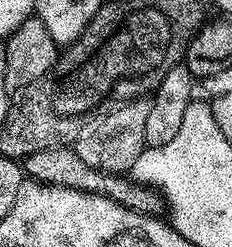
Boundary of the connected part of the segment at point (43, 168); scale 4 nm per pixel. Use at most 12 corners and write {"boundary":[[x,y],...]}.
{"boundary":[[72,146],[23,159],[45,186],[101,194],[139,214],[160,216],[159,190],[131,176],[90,168]]}

